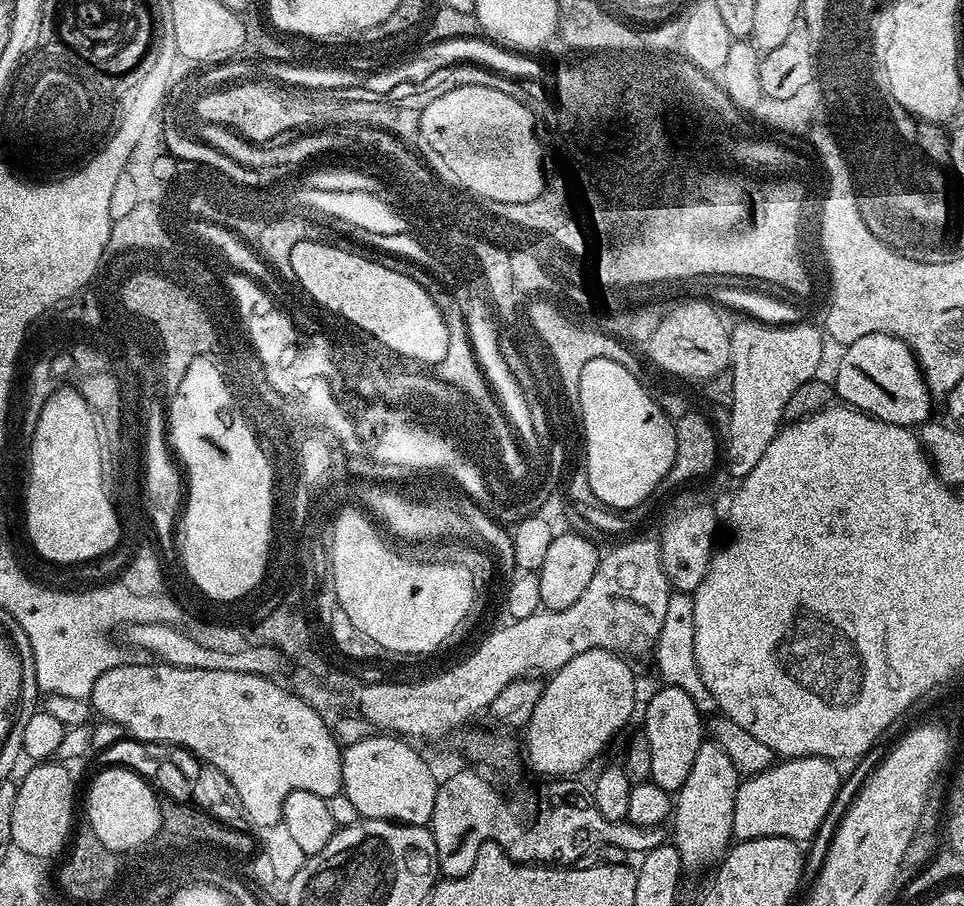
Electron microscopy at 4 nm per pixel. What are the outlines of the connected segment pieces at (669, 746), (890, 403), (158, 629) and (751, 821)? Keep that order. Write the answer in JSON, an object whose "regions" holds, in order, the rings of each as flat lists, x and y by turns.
{"regions":[[[661,687,649,698,644,708,642,731,650,742,651,783,662,786,662,790,669,794,675,794,686,780,700,744,706,739,706,724,685,690]],[[866,334,866,338,858,338,858,342,847,345,841,352,844,353,836,364,834,383,837,401,903,428,925,424,933,415,932,396,920,373,917,353,906,342,890,334]],[[169,622,160,625,148,626,147,624,133,624,128,629,128,640,144,652,149,652,149,657,165,664,182,666,190,670,234,670,242,674,258,674,271,677,275,668,286,664,285,657,270,646,250,645,248,650,238,651,235,654,225,654,223,651,208,650,196,644,189,633,183,628,175,628]],[[794,756,773,763,765,772,741,779,734,800,732,835,737,841,754,838,786,838,805,842,824,824,828,811,836,804,840,792,840,772,833,761,821,756]]]}

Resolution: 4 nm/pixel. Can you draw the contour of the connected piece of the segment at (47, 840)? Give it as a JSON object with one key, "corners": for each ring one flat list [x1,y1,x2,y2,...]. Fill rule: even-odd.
{"corners":[[36,762,31,767,24,781,16,784,14,815,10,826,12,847,26,850,26,854,34,854,34,858,51,861,52,856,59,857,69,847,74,832,72,819,76,816,76,784,68,773,67,763]]}

